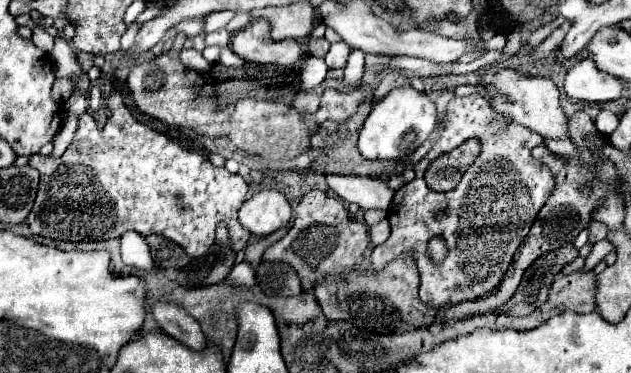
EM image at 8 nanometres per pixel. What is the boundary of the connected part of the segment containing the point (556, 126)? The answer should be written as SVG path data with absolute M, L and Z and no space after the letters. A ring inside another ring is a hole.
M501 70L499 74L483 74L479 78L479 84L495 86L497 94L495 94L491 106L503 120L513 118L515 124L523 124L523 126L531 128L533 132L537 132L545 138L551 138L551 140L571 140L569 128L567 128L567 114L563 112L563 108L559 104L559 90L551 80L513 72L513 70Z

